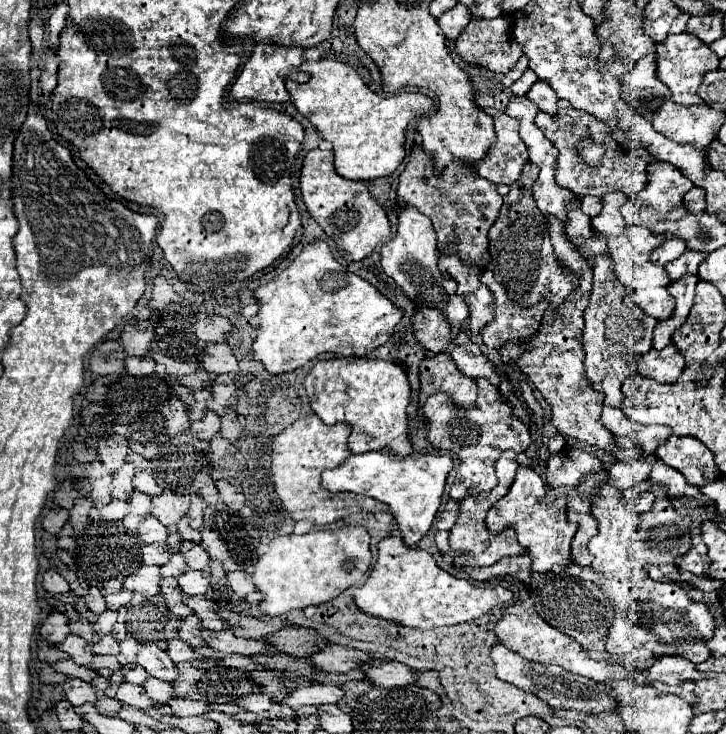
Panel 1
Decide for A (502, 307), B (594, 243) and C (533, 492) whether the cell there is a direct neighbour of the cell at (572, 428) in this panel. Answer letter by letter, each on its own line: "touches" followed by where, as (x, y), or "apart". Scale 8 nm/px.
A: touches (538, 327)
B: touches (577, 253)
C: apart

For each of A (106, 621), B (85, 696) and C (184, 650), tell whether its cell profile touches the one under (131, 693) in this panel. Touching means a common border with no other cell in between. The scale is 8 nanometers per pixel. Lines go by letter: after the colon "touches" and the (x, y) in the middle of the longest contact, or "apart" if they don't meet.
A: apart
B: apart
C: apart

